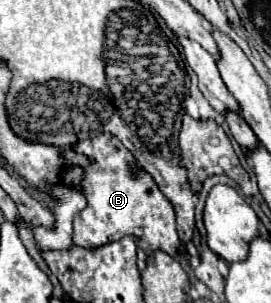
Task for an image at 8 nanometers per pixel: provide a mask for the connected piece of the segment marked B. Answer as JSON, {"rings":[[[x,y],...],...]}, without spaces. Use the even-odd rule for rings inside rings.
{"rings":[[[100,134],[96,138],[76,142],[72,150],[94,160],[94,164],[86,168],[86,176],[82,180],[82,192],[88,198],[88,208],[74,218],[74,244],[82,248],[100,248],[124,236],[138,236],[146,254],[164,250],[166,254],[176,256],[180,238],[176,232],[174,208],[148,172],[140,172],[136,178],[132,176],[130,162],[134,156],[128,148],[114,134]]]}

